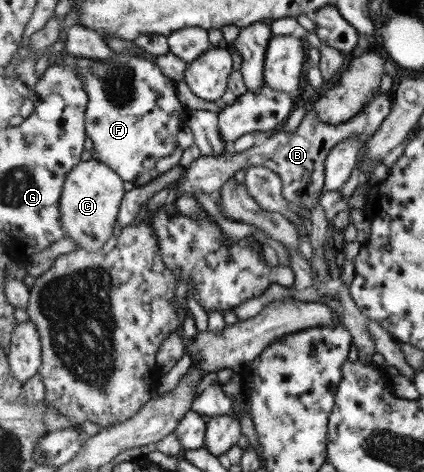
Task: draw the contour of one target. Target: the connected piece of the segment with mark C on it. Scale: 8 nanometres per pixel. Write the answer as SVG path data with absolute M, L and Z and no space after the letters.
M96 158L78 163L63 188L61 220L66 237L78 243L80 249L101 250L113 237L113 227L118 223L121 201L126 193L125 180L110 165Z

